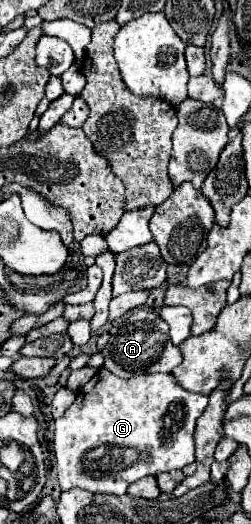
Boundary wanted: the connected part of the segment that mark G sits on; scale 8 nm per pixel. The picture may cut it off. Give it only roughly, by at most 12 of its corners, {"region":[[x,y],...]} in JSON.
{"region":[[101,367],[55,419],[63,491],[195,461],[209,395]]}

